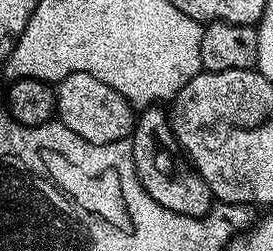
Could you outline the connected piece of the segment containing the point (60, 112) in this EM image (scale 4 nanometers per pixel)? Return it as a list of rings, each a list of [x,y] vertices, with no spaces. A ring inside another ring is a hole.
[[[69,73],[56,85],[56,117],[68,131],[76,131],[88,143],[107,145],[127,140],[134,132],[135,110],[108,83],[100,83],[90,73]]]

